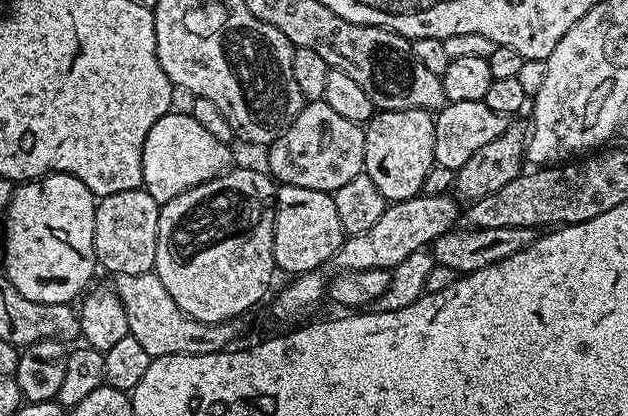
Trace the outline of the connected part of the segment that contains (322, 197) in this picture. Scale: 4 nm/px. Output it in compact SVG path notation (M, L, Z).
M280 185L275 191L275 227L273 228L273 256L275 265L287 276L318 271L334 259L345 235L337 204L328 191L317 188L297 188Z

